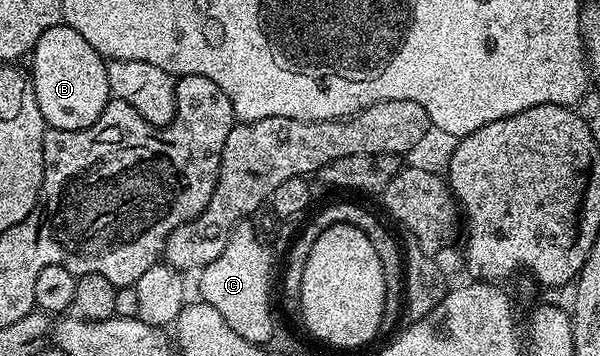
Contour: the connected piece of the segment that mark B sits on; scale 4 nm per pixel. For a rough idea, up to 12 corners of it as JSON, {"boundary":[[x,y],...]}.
{"boundary":[[74,27],[42,31],[30,80],[47,128],[110,100],[106,61]]}

